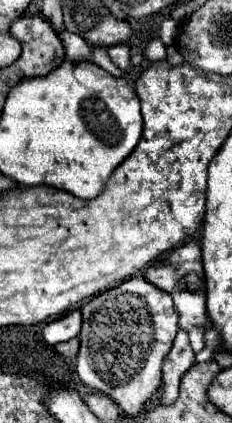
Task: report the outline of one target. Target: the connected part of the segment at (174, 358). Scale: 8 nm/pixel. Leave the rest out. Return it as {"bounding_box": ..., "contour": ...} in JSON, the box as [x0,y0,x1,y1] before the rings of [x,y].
{"bounding_box":[160,330,194,404],"contour":[[[178,330],[178,336],[172,344],[172,350],[168,352],[164,366],[162,366],[162,380],[164,380],[164,394],[160,398],[162,404],[172,404],[178,398],[178,386],[180,378],[186,374],[186,370],[194,364],[194,352],[188,342],[188,334],[184,330]]]}

